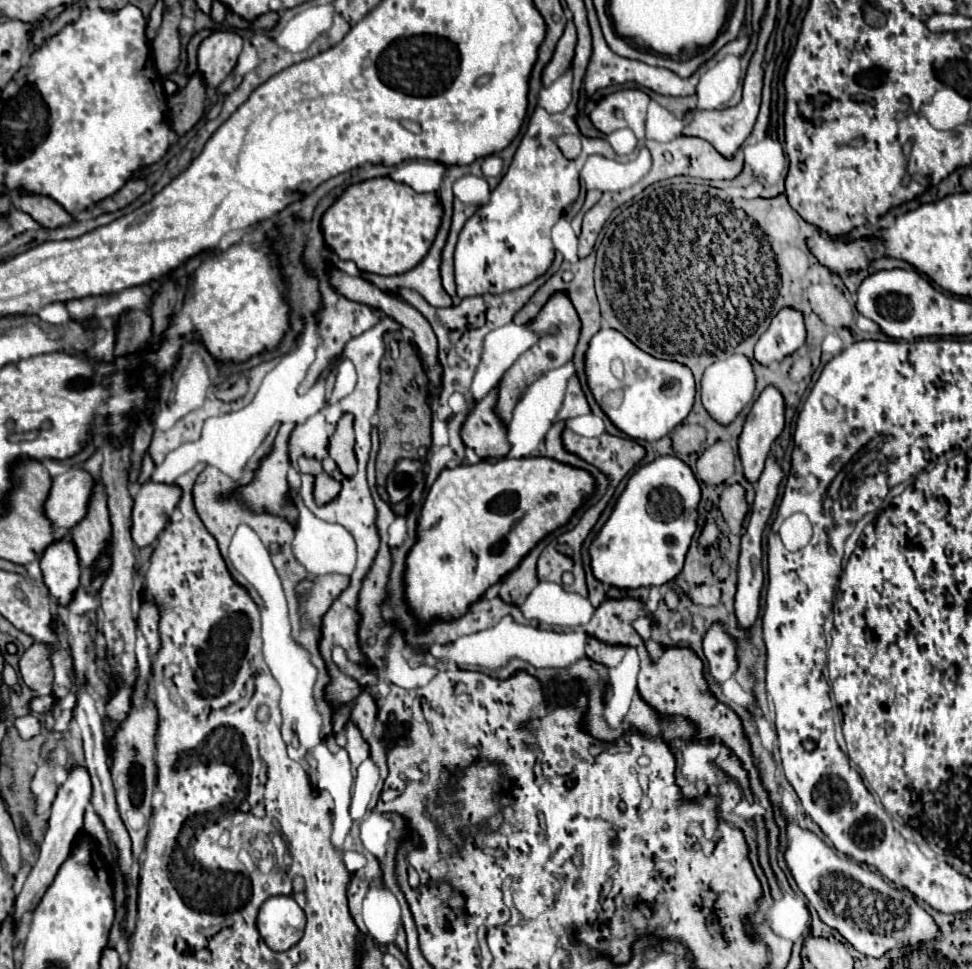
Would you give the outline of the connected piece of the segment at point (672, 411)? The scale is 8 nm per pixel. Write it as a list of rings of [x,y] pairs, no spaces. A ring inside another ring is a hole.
[[[601,329],[589,341],[585,377],[597,405],[631,439],[657,441],[665,437],[689,415],[695,401],[695,381],[685,365],[651,357],[615,329]],[[639,369],[645,371],[643,377],[637,373]]]

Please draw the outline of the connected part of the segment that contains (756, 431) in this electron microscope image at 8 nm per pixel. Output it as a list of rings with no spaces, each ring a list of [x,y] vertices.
[[[767,387],[761,393],[761,397],[753,403],[753,407],[751,407],[751,411],[747,415],[747,421],[743,425],[743,431],[739,435],[739,457],[741,457],[741,463],[743,463],[743,475],[745,475],[745,479],[749,483],[755,483],[759,479],[759,475],[763,471],[763,465],[765,465],[765,459],[769,457],[771,445],[781,435],[783,425],[785,425],[783,397],[775,387]]]

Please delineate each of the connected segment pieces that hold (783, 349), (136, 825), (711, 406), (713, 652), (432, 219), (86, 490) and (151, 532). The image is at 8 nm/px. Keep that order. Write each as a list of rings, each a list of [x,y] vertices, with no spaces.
[[[781,309],[769,329],[759,337],[755,345],[755,361],[761,365],[771,365],[783,357],[795,353],[805,343],[803,315],[795,309]]]
[[[133,695],[133,703],[137,705],[135,711],[129,713],[129,717],[125,719],[125,723],[121,723],[115,741],[113,741],[113,767],[111,767],[111,777],[113,777],[113,785],[115,785],[115,793],[117,793],[117,809],[121,815],[121,821],[125,823],[131,841],[133,841],[133,859],[139,861],[143,849],[145,849],[145,839],[149,833],[149,819],[151,819],[151,795],[153,795],[153,787],[155,787],[155,731],[157,731],[157,711],[153,707],[153,703],[143,697],[143,699],[135,699]]]
[[[731,355],[729,359],[709,365],[701,379],[701,403],[719,425],[729,425],[741,413],[741,409],[753,399],[753,391],[755,391],[753,367],[749,359],[745,359],[743,355]]]
[[[715,623],[705,639],[703,639],[703,653],[709,663],[709,673],[711,677],[723,685],[737,669],[737,659],[735,659],[735,643],[733,639],[723,631],[719,623]]]
[[[389,177],[367,179],[361,183],[349,185],[333,205],[321,217],[321,231],[327,247],[343,261],[353,261],[359,271],[377,273],[377,275],[399,275],[415,267],[429,251],[437,227],[441,223],[441,203],[435,193],[415,193],[405,183],[395,183]]]
[[[69,469],[53,479],[49,497],[43,505],[45,517],[57,529],[71,529],[85,517],[93,477],[85,469]]]
[[[147,481],[135,495],[131,513],[131,537],[137,547],[151,545],[163,531],[181,497],[179,487]]]

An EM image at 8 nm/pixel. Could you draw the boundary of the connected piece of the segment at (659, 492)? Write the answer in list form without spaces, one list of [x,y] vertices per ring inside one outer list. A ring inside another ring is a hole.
[[[663,455],[641,465],[629,477],[607,523],[589,545],[593,577],[619,589],[661,587],[675,579],[697,529],[699,499],[699,481],[681,459]]]

